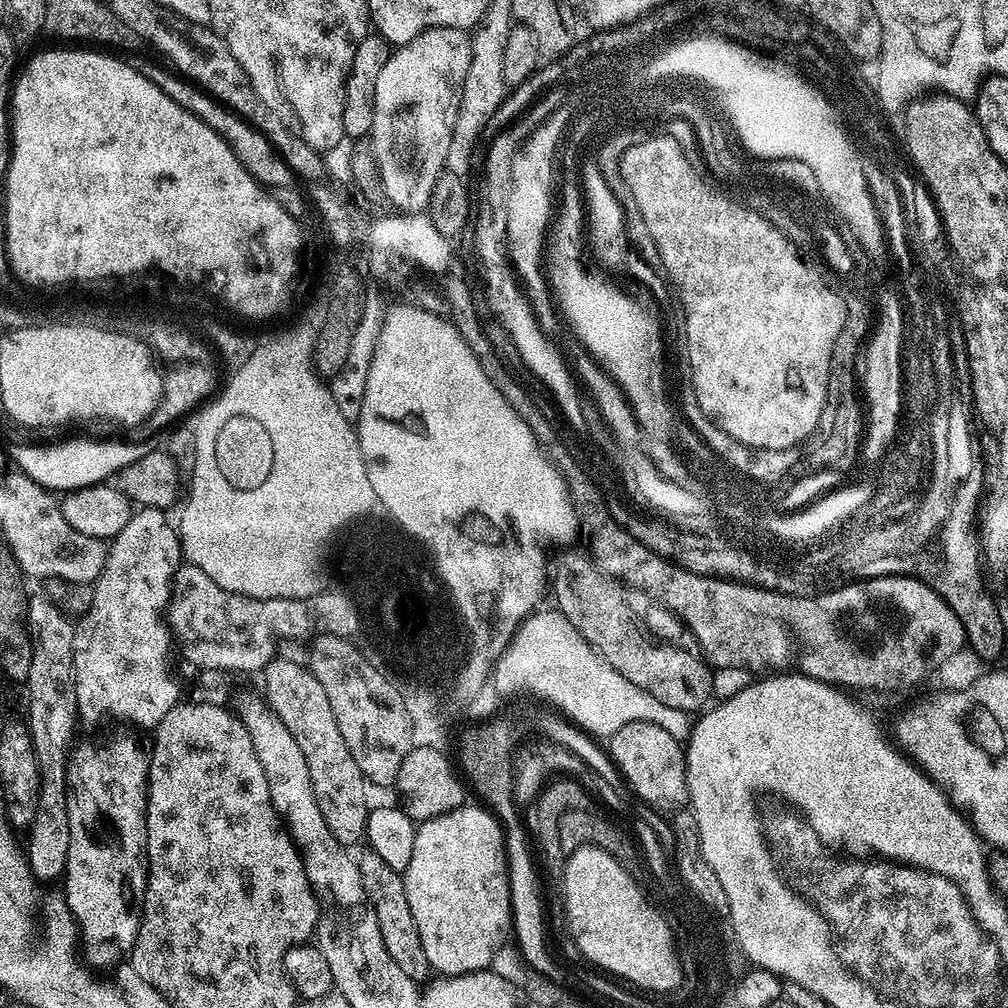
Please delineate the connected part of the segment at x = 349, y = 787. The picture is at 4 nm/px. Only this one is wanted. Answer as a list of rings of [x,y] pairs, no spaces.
[[[274,658],[262,669],[263,676],[264,699],[274,714],[286,722],[286,730],[294,734],[294,742],[298,742],[298,747],[306,756],[314,798],[318,802],[318,810],[322,810],[322,818],[326,818],[326,826],[330,826],[330,834],[334,834],[337,842],[345,846],[353,846],[359,840],[361,843],[365,839],[364,827],[370,811],[368,792],[364,789],[366,779],[339,733],[330,701],[315,671],[308,669],[307,672],[302,665],[292,660]]]

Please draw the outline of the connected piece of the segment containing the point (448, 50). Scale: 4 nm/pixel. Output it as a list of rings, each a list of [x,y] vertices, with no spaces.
[[[427,28],[409,44],[399,45],[378,74],[370,143],[382,174],[384,199],[401,213],[423,213],[435,180],[445,171],[450,138],[444,124],[456,113],[440,112],[440,108],[444,108],[444,100],[458,100],[460,85],[470,70],[470,60],[464,56],[472,56],[472,42],[465,29]]]

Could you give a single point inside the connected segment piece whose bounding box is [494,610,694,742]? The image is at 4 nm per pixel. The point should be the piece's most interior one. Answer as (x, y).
(560, 668)

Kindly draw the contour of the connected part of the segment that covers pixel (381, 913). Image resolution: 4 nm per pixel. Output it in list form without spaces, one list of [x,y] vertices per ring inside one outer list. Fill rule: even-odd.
[[[364,850],[364,853],[356,856],[356,865],[358,874],[362,874],[362,890],[366,890],[366,898],[370,898],[374,914],[378,914],[378,930],[382,930],[382,942],[386,942],[386,951],[389,952],[390,958],[394,958],[402,974],[417,982],[427,981],[430,969],[426,950],[422,950],[422,938],[418,938],[418,926],[414,926],[414,914],[410,914],[410,901],[406,898],[403,875],[386,866],[386,862],[382,862],[382,858],[378,858],[378,854],[370,850]]]

